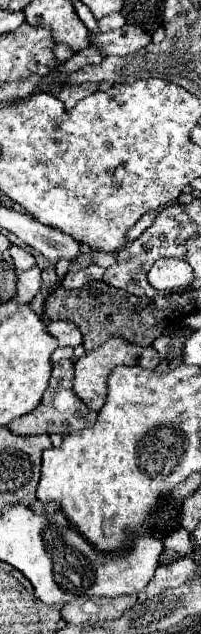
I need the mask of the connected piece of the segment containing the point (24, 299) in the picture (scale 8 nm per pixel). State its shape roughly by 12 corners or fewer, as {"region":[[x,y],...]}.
{"region":[[40,268],[18,272],[18,304],[40,290]]}

